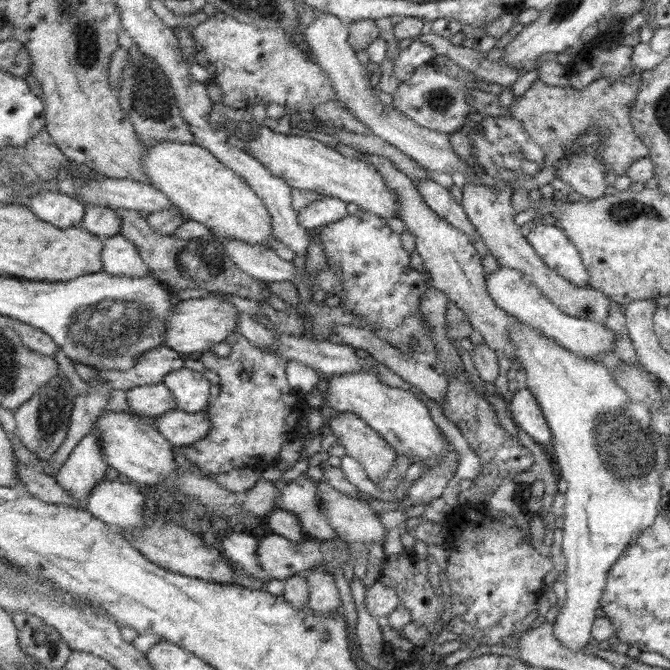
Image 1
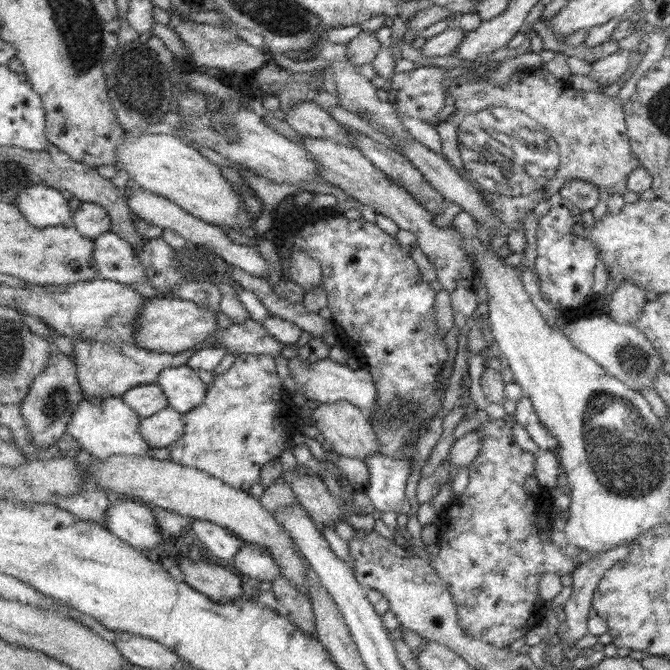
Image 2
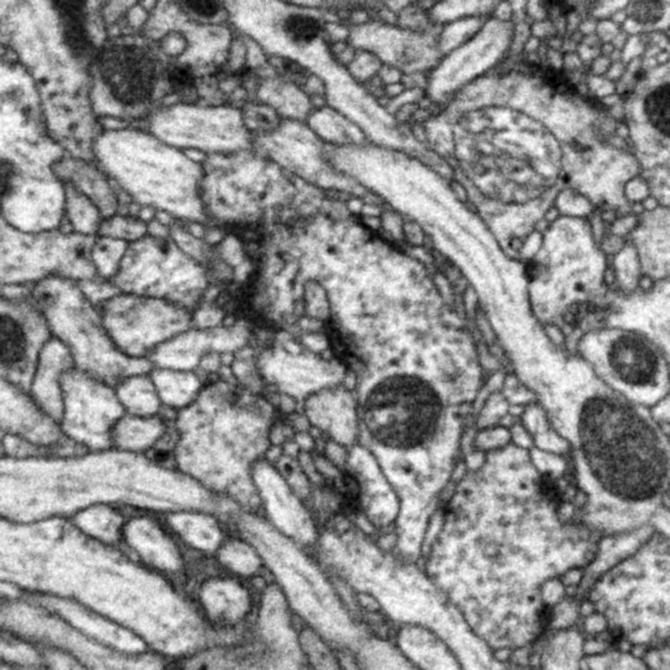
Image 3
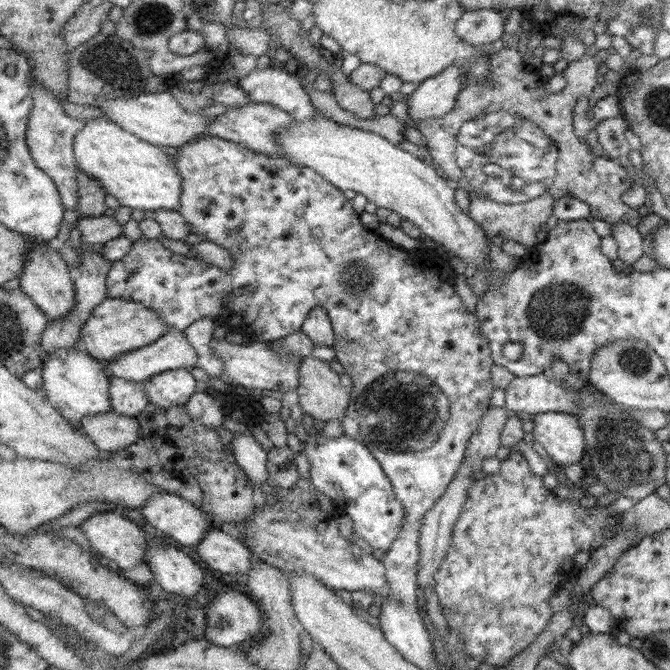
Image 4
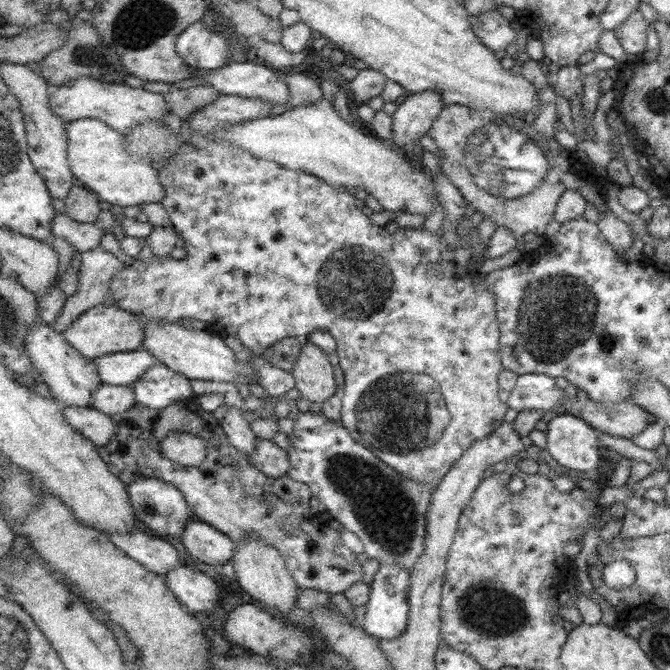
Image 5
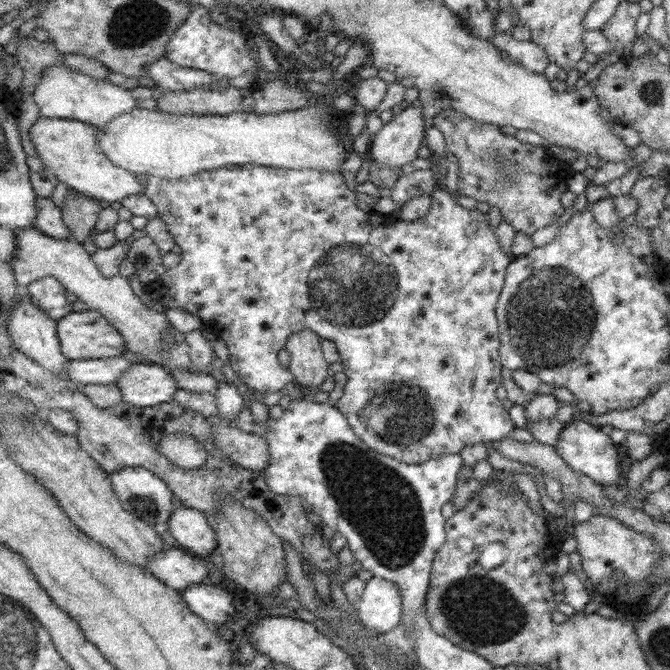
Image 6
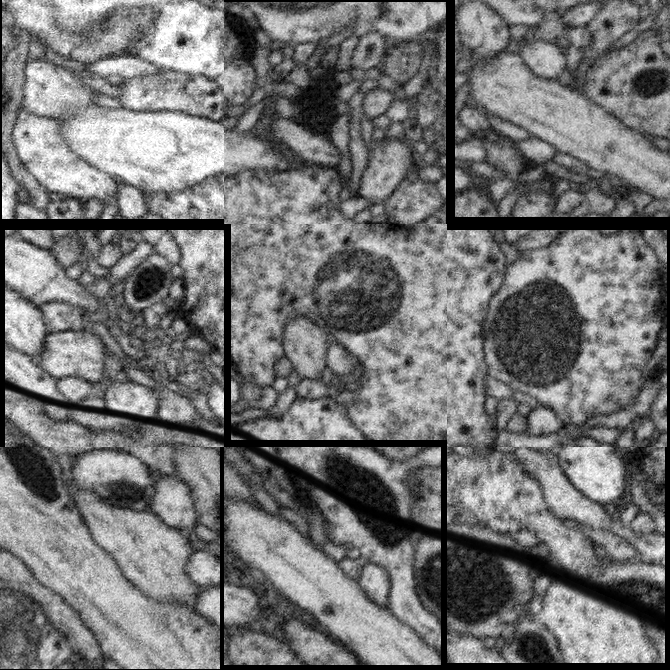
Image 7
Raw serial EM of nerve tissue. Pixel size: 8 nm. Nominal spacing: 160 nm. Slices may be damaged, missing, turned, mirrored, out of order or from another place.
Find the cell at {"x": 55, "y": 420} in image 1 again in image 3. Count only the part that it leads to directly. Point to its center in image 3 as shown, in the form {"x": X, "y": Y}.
{"x": 57, "y": 358}

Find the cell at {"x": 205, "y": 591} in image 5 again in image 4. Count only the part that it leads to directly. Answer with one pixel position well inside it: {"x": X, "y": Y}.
{"x": 175, "y": 572}

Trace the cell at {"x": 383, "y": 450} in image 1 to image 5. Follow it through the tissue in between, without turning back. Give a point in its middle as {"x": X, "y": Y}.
{"x": 315, "y": 376}

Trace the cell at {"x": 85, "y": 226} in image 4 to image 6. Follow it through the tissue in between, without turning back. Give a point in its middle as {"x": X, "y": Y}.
{"x": 50, "y": 220}

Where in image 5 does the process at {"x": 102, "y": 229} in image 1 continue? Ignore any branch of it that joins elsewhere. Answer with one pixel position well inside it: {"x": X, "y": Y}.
{"x": 47, "y": 135}

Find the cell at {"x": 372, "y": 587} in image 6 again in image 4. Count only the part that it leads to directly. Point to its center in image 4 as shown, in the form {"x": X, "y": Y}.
{"x": 420, "y": 368}

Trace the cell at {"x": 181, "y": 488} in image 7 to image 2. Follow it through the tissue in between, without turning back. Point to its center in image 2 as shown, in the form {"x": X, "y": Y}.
{"x": 254, "y": 561}

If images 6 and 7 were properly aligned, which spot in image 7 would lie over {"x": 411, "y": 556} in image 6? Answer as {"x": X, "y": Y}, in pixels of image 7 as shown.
{"x": 410, "y": 537}

